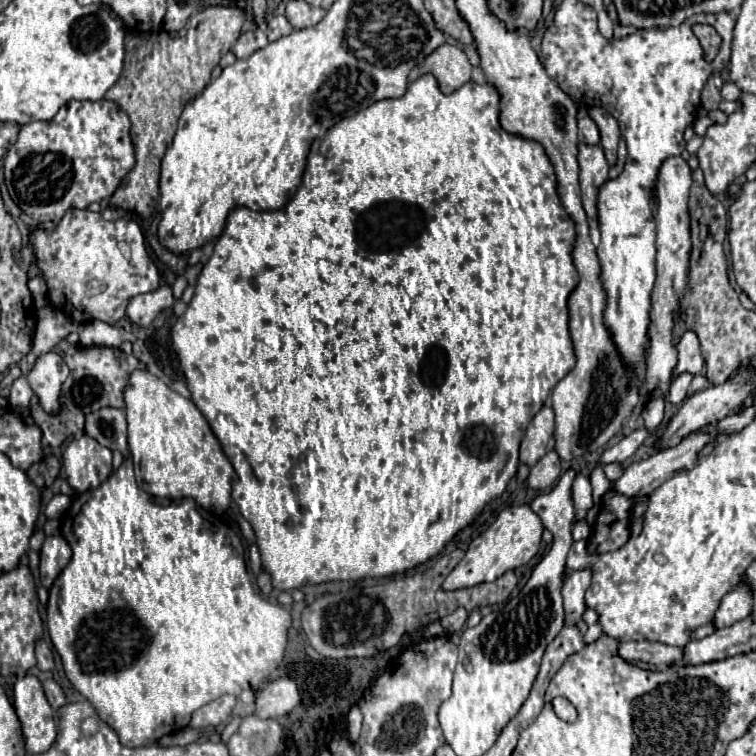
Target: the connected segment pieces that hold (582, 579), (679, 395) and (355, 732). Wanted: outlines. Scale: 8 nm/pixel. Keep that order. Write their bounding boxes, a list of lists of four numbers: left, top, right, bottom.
[[562,569,590,625],[668,373,694,403],[346,705,362,741]]

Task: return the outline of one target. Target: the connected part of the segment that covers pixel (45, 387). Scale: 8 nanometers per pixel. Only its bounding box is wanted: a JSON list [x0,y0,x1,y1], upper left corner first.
[26,351,68,413]

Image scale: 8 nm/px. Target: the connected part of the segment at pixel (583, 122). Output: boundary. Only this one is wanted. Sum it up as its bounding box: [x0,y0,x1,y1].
[578,117,600,145]

